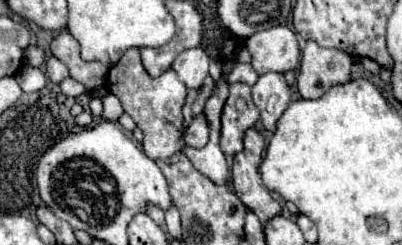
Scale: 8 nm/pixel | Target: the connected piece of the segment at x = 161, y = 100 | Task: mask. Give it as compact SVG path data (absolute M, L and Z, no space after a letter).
M129 48L121 56L121 60L109 70L109 74L107 74L107 90L121 100L125 112L137 122L137 126L145 134L143 152L149 158L153 158L153 160L169 158L169 156L183 150L185 140L183 140L183 114L181 114L181 108L183 108L183 102L185 102L187 88L177 78L173 68L165 70L157 78L151 78L147 74L147 70L143 68L143 64L141 64L139 50Z

